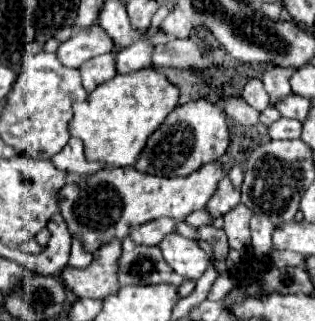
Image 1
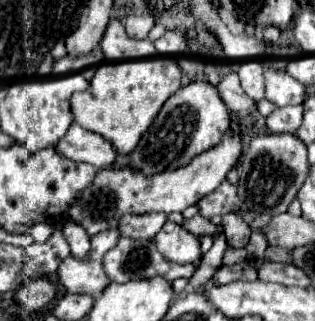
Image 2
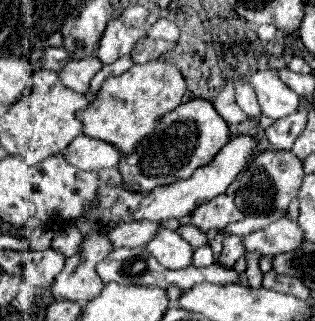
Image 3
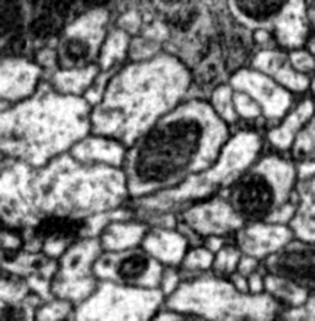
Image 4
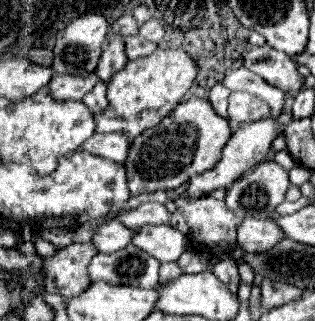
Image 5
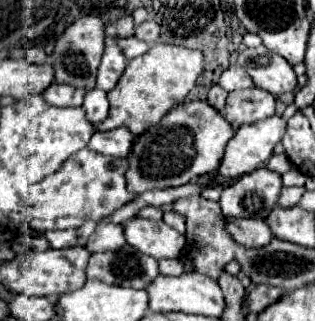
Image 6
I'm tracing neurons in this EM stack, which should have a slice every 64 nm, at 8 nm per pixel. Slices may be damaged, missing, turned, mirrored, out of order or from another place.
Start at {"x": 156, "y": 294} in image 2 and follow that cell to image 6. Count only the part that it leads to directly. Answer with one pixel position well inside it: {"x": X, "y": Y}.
{"x": 96, "y": 308}

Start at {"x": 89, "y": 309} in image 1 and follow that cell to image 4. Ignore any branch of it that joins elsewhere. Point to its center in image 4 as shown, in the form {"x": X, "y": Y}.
{"x": 58, "y": 312}

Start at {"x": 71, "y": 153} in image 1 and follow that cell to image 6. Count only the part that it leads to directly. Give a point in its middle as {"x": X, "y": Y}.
{"x": 117, "y": 143}

